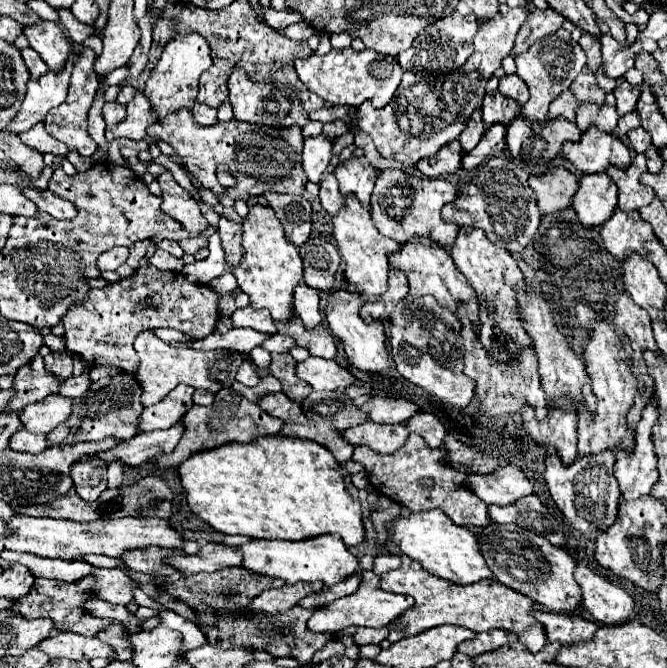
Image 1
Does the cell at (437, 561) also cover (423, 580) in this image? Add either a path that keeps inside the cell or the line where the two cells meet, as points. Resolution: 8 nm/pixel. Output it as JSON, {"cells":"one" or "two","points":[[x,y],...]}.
{"cells":"two","points":[[402,554],[418,561],[421,567],[429,571],[429,573],[438,575],[444,580],[453,581],[454,584],[470,585],[482,580],[494,580]]}

